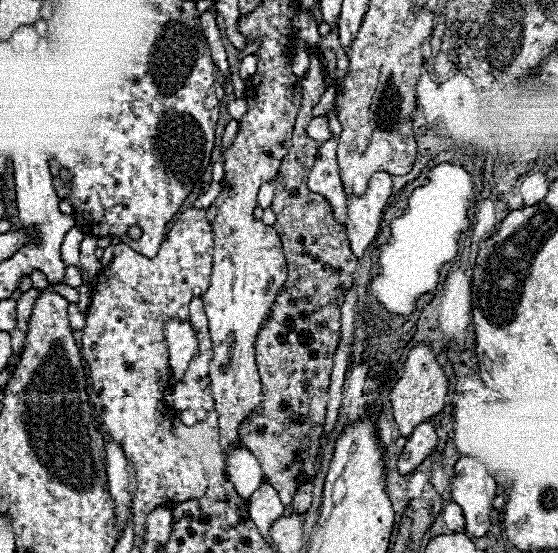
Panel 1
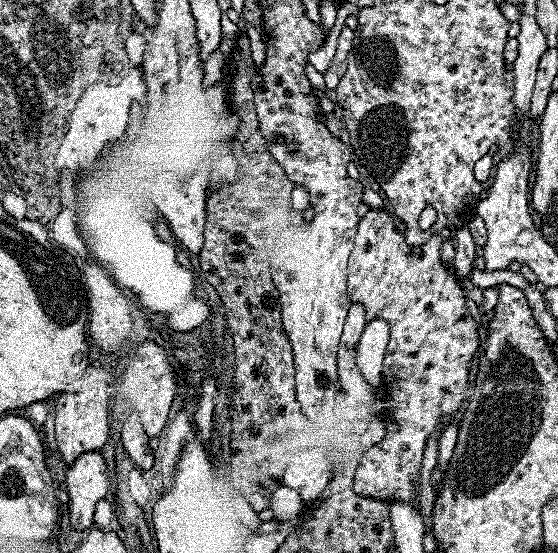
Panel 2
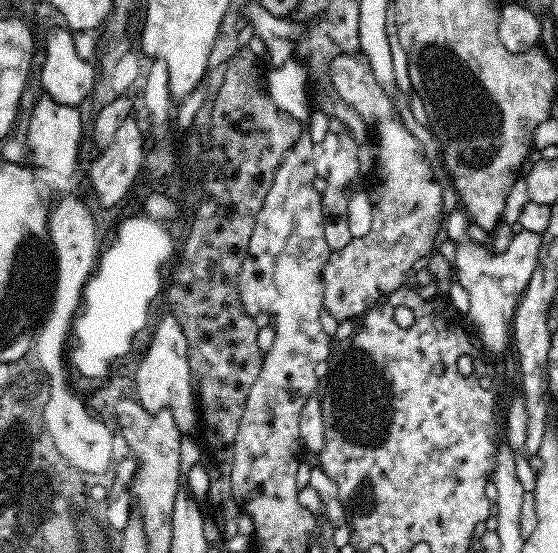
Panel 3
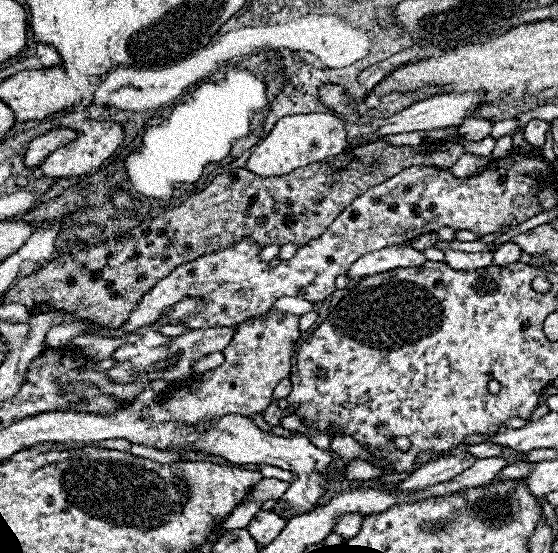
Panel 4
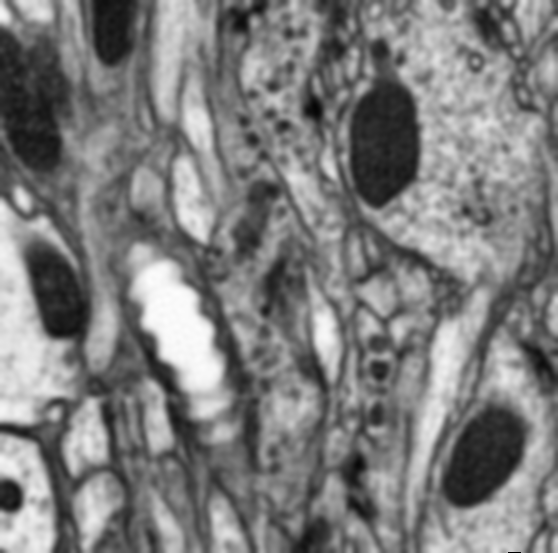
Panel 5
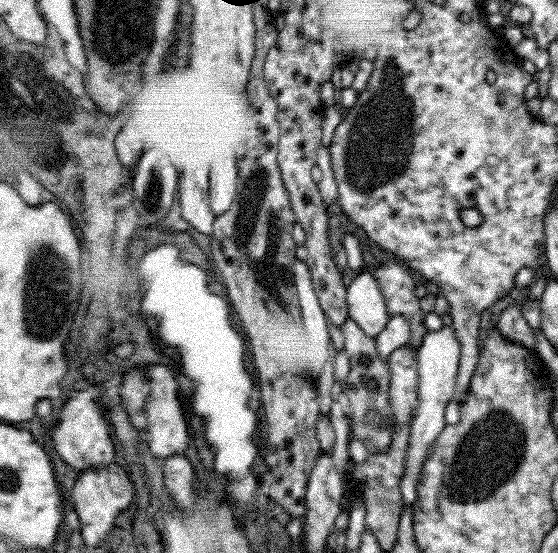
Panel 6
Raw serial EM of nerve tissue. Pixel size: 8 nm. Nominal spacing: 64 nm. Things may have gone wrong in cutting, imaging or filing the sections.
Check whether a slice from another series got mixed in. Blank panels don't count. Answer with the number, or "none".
none

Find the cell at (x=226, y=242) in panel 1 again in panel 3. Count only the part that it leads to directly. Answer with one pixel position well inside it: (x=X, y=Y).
(x=284, y=274)

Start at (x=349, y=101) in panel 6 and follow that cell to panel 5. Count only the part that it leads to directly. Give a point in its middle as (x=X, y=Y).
(x=342, y=96)

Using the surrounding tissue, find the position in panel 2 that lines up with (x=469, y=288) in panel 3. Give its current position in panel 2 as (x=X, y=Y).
(x=486, y=239)

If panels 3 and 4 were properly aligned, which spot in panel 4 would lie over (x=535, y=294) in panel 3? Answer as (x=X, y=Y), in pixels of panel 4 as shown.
(x=335, y=510)

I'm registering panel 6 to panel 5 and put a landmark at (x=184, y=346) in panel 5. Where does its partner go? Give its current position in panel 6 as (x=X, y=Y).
(x=198, y=327)

